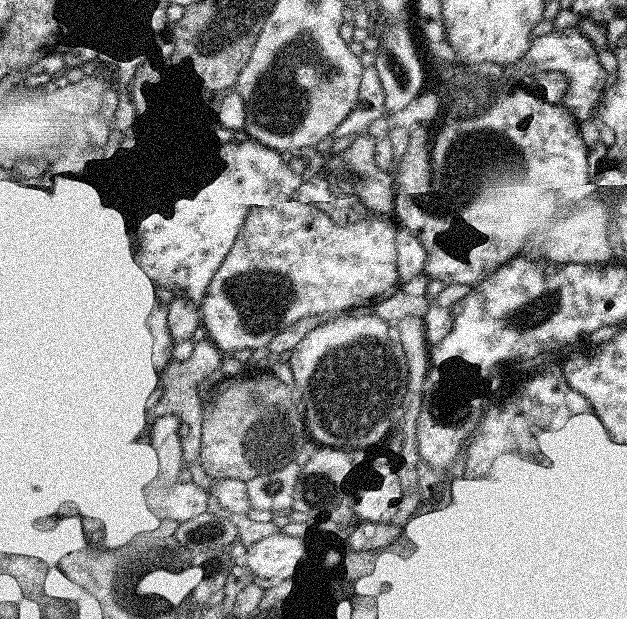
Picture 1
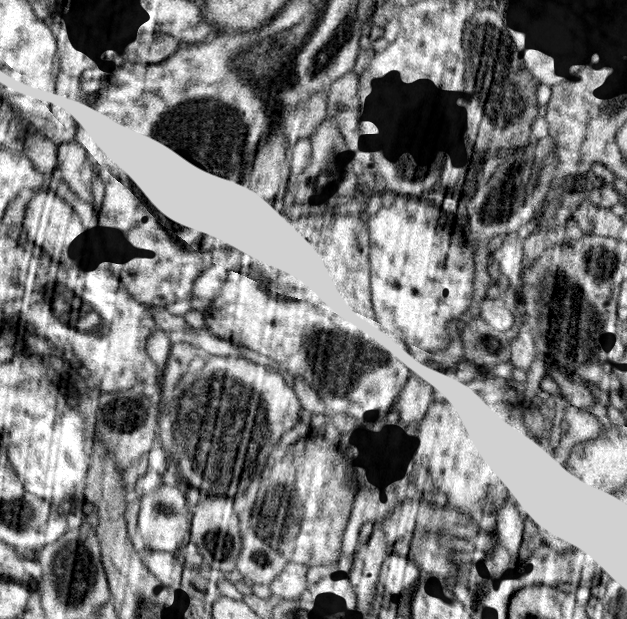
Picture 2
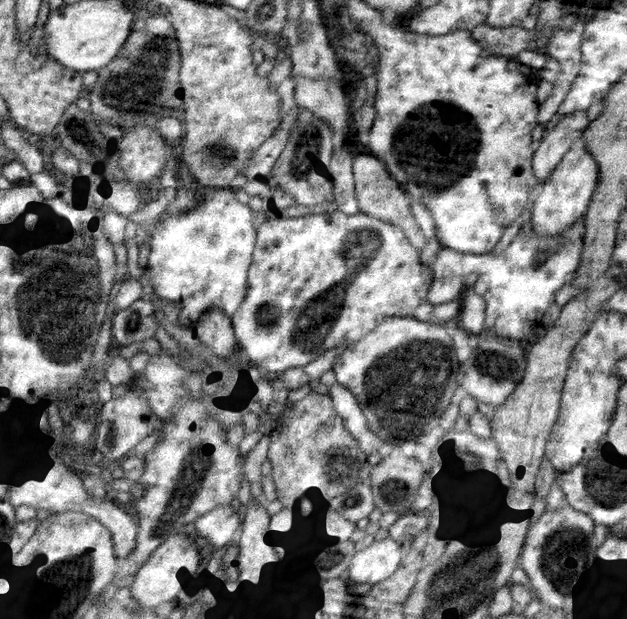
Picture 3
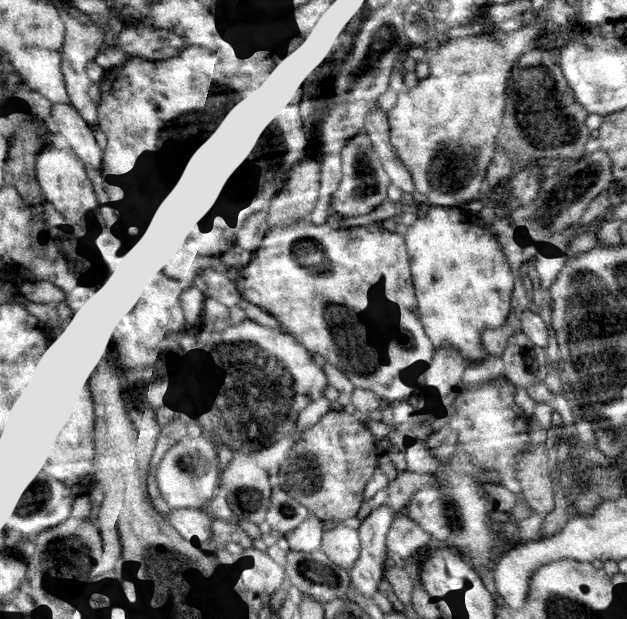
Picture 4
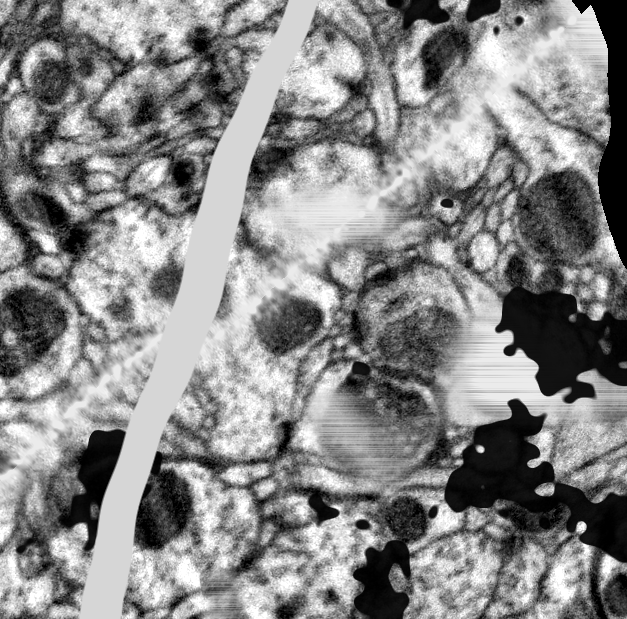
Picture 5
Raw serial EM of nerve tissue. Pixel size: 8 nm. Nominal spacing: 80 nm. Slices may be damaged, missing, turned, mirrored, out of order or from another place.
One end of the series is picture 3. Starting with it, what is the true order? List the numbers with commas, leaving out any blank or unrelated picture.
3, 4, 2, 1, 5

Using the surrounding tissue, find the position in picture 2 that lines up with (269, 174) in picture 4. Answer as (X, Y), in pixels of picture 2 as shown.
(233, 162)

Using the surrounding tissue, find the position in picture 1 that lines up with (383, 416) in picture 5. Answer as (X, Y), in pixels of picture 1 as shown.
(351, 394)

